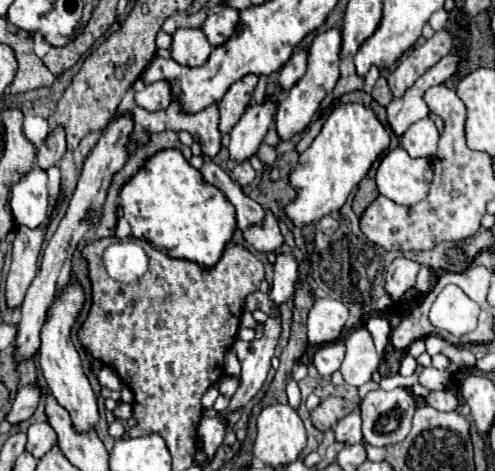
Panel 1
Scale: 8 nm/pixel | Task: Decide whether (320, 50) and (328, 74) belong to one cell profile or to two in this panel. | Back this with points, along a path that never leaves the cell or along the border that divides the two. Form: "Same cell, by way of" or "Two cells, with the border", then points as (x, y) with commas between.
Same cell, by way of (318, 62)

